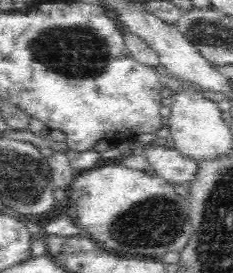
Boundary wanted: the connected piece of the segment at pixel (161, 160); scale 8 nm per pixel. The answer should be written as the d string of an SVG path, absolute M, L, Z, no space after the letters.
M166 146L146 147L143 155L147 159L149 166L154 168L154 174L162 178L174 187L174 185L192 184L196 180L198 164L190 158L185 158L178 150L166 148Z

